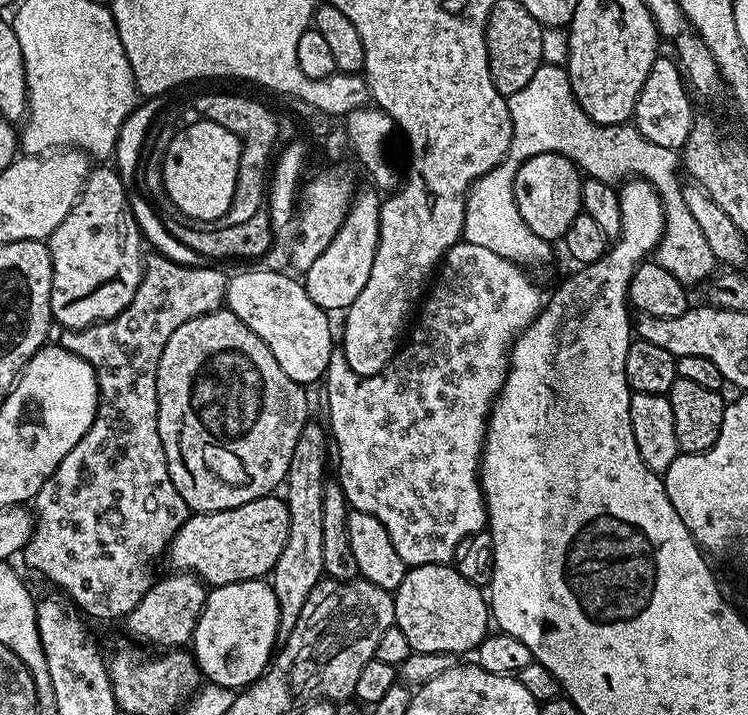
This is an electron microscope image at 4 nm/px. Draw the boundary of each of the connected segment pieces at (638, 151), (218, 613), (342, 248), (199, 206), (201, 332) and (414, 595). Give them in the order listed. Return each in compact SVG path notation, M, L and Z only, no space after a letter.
M551 62L540 65L539 70L518 90L518 94L507 97L510 118L512 119L512 137L507 154L502 158L500 164L494 166L486 174L482 174L475 180L472 187L468 189L468 197L464 200L464 234L462 239L470 242L474 246L486 246L486 250L494 250L502 258L513 262L532 262L534 260L548 260L552 256L553 245L547 240L538 238L530 230L530 226L524 224L522 214L516 205L514 198L514 178L522 166L530 158L534 158L543 152L559 152L561 156L572 161L581 173L598 178L602 182L615 185L629 178L645 180L656 187L656 193L660 195L660 200L664 203L664 233L656 244L654 253L655 259L662 266L662 270L670 270L674 278L678 278L685 286L692 284L703 285L717 271L718 265L714 258L714 250L706 243L706 238L702 230L698 227L698 222L690 215L690 209L686 207L686 198L682 198L682 186L678 182L676 168L678 172L678 152L677 149L657 146L650 142L631 123L626 124L596 124L578 106L574 98L574 90L570 86L567 67Z
M267 579L222 584L208 593L190 641L190 651L205 681L243 690L263 676L277 647L277 634L278 598L274 598L274 590Z
M357 191L338 234L334 234L334 242L326 246L318 262L314 262L314 266L310 266L310 270L303 277L302 283L308 289L310 298L314 298L314 302L318 302L318 306L329 313L347 310L354 302L354 298L362 294L366 278L370 278L370 266L374 266L382 203L381 197L376 197L377 193L372 192Z
M196 118L193 124L182 127L175 133L164 158L164 186L166 194L173 203L175 211L181 216L197 222L201 220L221 220L230 210L230 198L234 198L234 190L240 173L240 139L226 126L218 126L207 118Z
M221 310L202 314L198 318L190 318L170 334L170 342L166 342L166 350L162 350L162 358L158 362L156 371L156 389L158 390L158 438L162 438L162 450L166 454L166 462L170 470L170 478L174 482L174 490L182 494L189 509L193 513L217 512L230 510L234 506L242 506L246 502L254 502L258 498L275 493L276 487L283 485L288 479L290 458L294 458L294 446L298 446L298 434L302 434L304 425L309 423L308 396L305 389L298 382L294 382L278 366L274 354L270 354L270 346L246 326L232 312Z
M427 564L417 568L409 567L400 585L394 589L394 599L395 627L400 628L402 634L406 634L406 642L410 642L413 652L471 653L484 641L484 637L489 635L490 604L485 593L478 586L466 582L466 578L462 578L462 574L458 574L455 568L449 565Z

